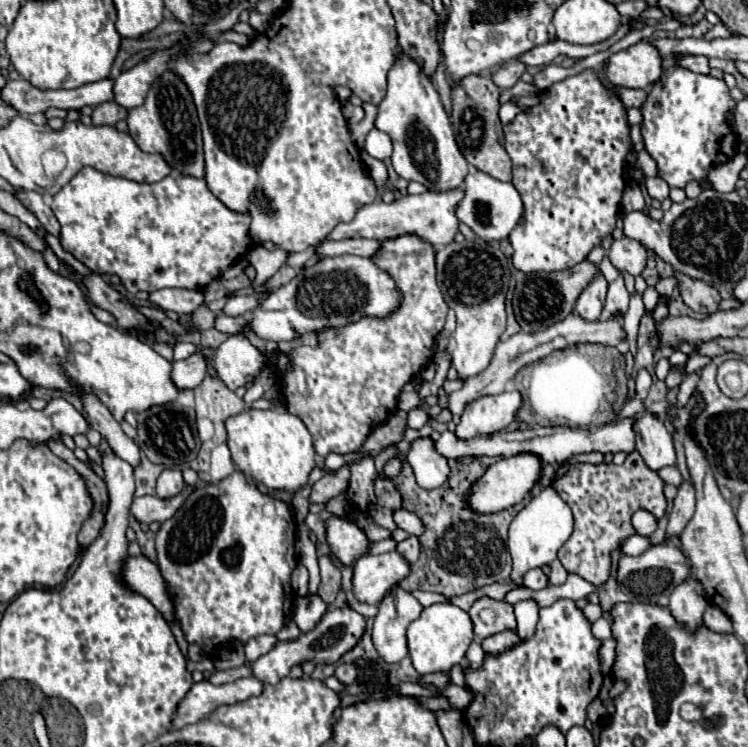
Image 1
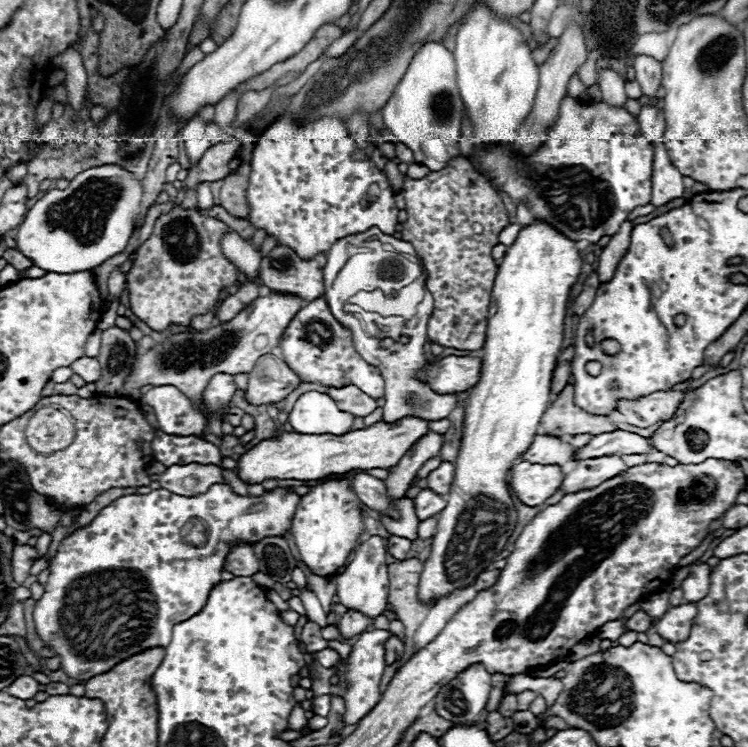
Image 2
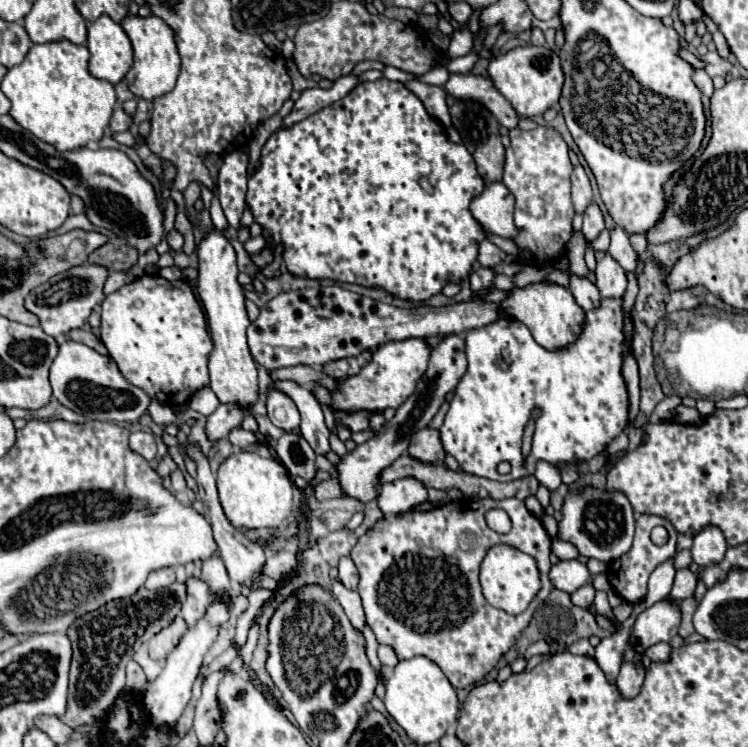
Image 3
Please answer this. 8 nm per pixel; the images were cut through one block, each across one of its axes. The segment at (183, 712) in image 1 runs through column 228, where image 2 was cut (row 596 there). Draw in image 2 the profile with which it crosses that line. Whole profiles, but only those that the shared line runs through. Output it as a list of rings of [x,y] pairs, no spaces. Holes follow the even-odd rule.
[[[706,562],[692,564],[690,574],[682,580],[680,588],[682,588],[684,598],[688,602],[702,600],[708,594],[708,588],[710,588],[710,566]]]

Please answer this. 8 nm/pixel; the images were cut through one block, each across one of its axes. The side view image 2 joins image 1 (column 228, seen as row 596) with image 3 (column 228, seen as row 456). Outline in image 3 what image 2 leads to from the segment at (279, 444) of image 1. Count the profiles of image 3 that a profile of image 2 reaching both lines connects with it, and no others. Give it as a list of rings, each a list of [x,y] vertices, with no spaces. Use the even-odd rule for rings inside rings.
[[[234,452],[220,464],[216,480],[224,514],[236,528],[278,528],[294,510],[294,484],[288,470],[278,460],[260,456],[260,452]]]

